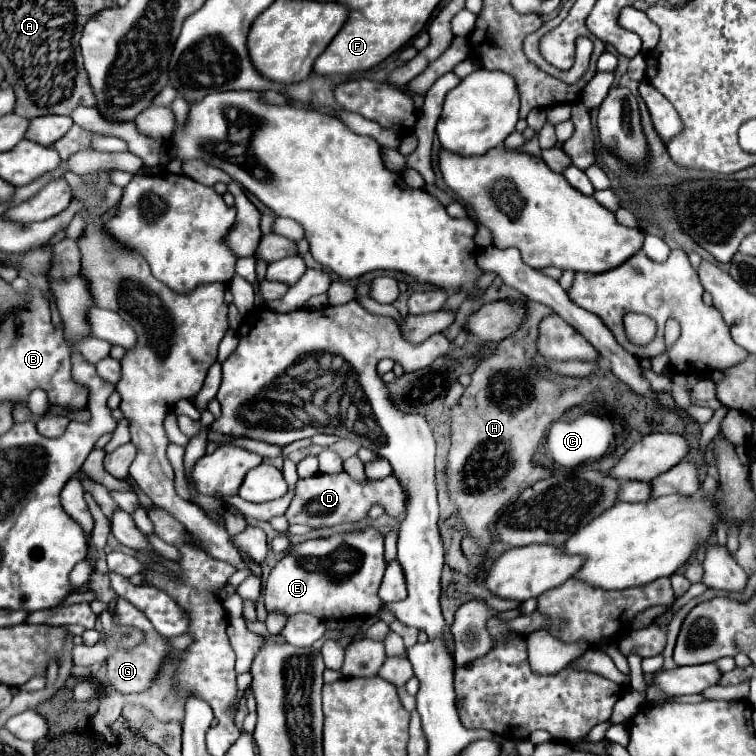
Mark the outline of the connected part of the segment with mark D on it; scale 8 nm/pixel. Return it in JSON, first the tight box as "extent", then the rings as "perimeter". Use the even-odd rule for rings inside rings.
{"extent":[285,471,405,529],"perimeter":[[[345,471],[339,475],[313,475],[309,479],[297,481],[295,497],[285,511],[285,517],[289,523],[303,523],[313,529],[319,529],[339,523],[355,523],[367,515],[373,503],[381,503],[385,507],[385,513],[391,517],[403,515],[405,497],[399,481],[395,481],[395,475],[389,475],[383,481],[367,481],[365,485],[351,479]]]}

